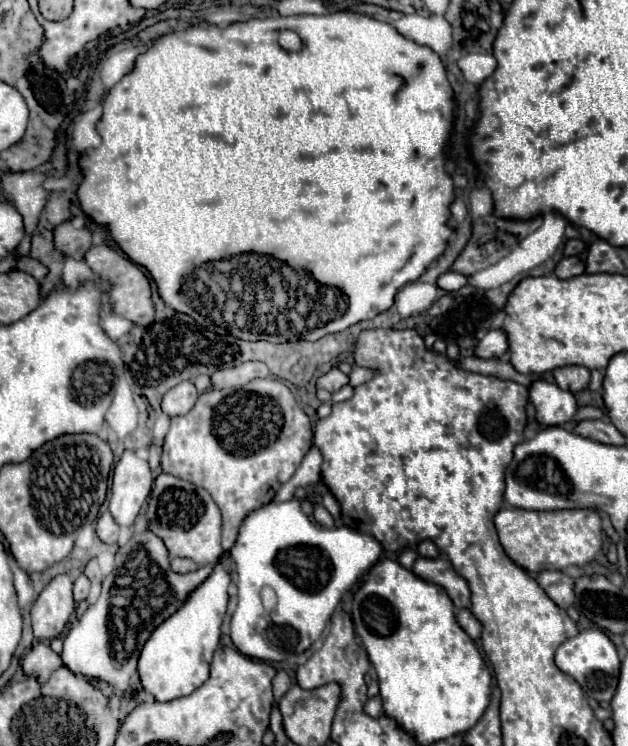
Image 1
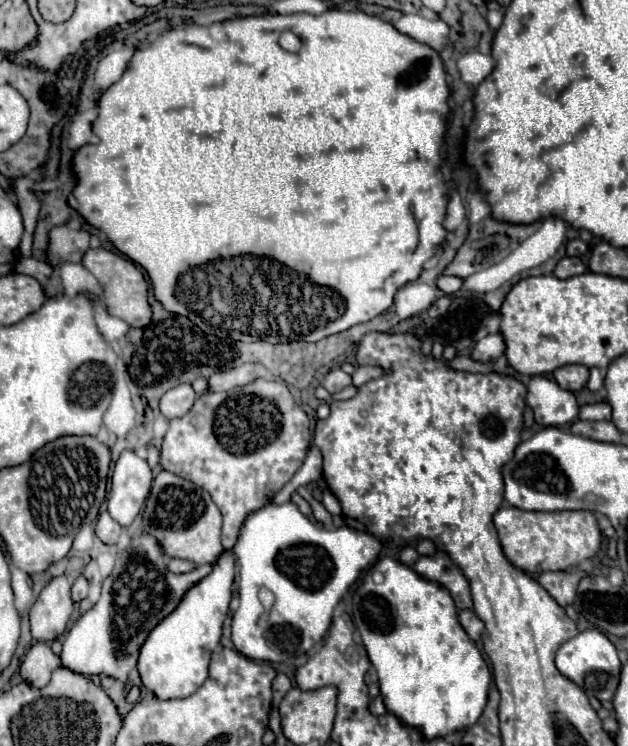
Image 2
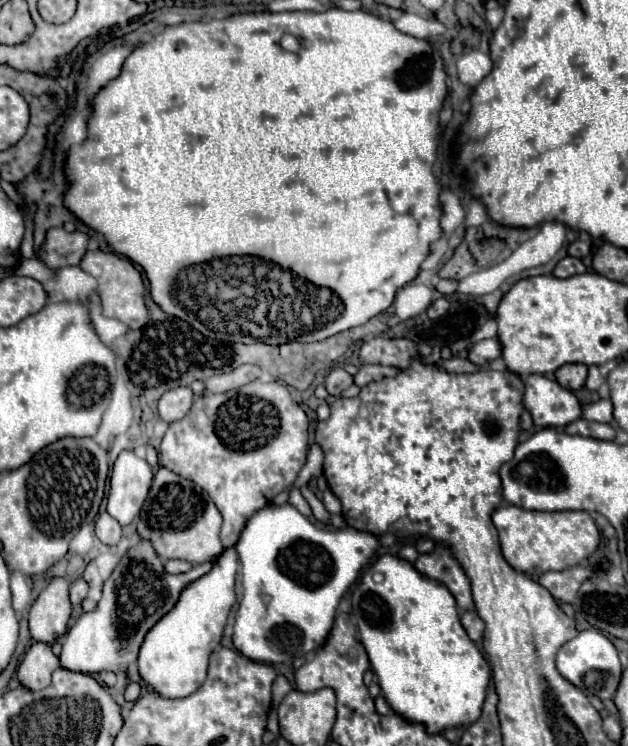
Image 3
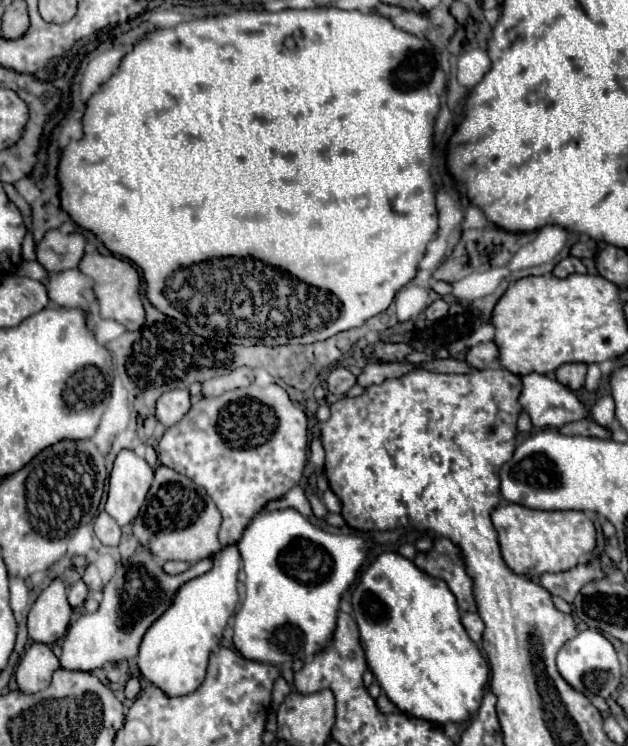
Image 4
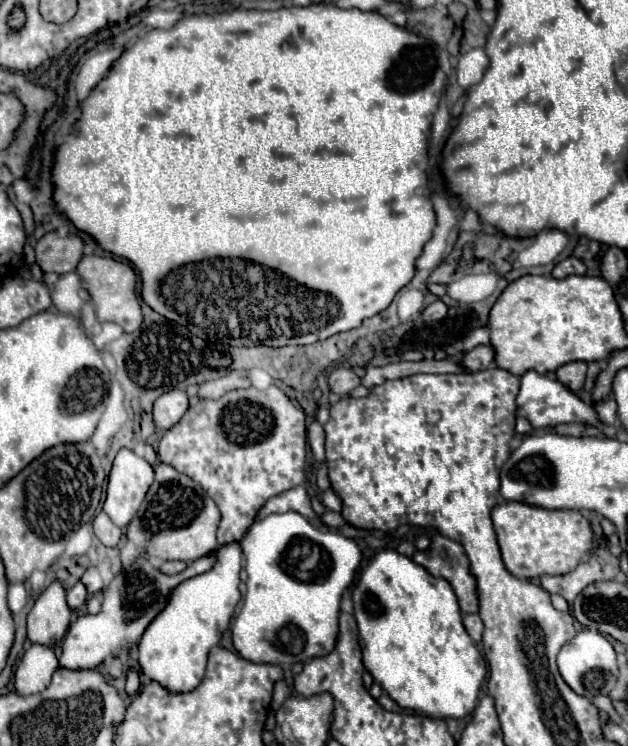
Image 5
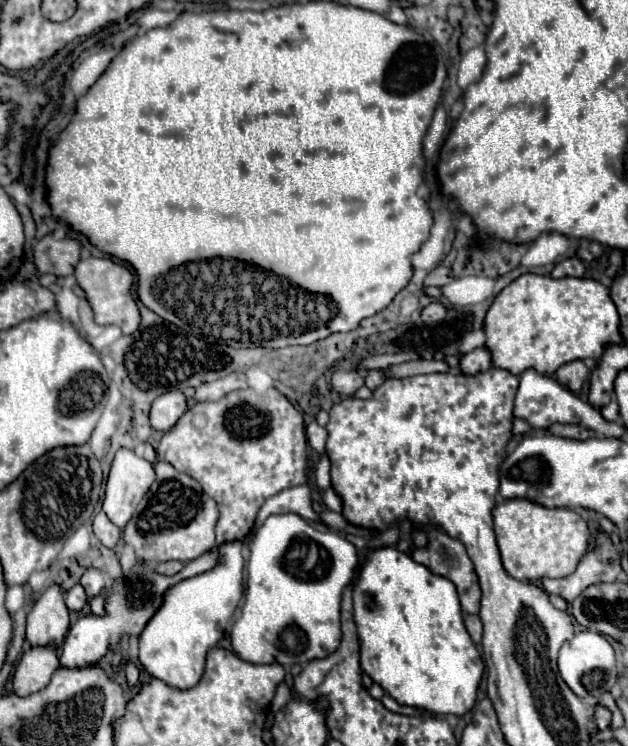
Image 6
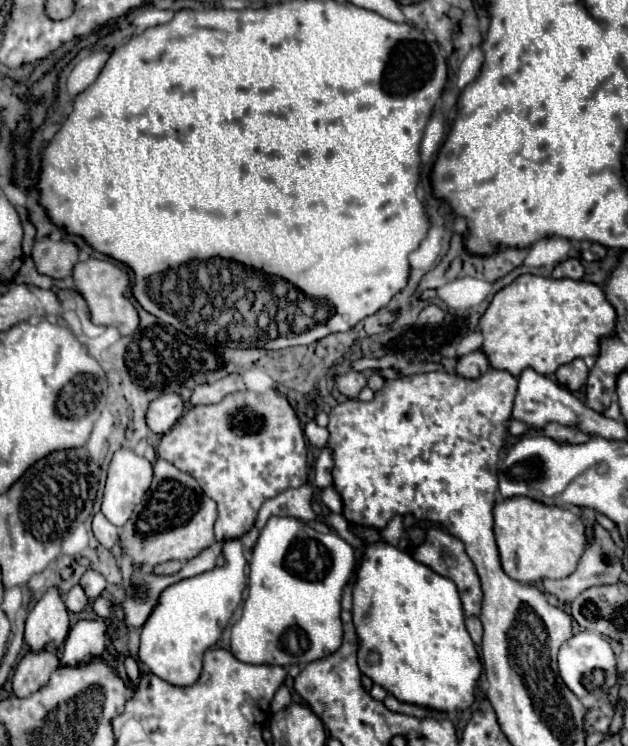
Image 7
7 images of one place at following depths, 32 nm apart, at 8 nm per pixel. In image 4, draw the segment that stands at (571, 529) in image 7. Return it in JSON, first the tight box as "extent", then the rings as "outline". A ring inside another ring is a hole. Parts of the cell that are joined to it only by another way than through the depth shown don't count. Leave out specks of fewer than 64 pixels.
{"extent":[492,504,596,576],"outline":[[[502,504],[492,512],[498,542],[506,566],[518,576],[542,576],[546,572],[566,572],[578,566],[580,558],[596,546],[596,530],[584,512],[576,510],[536,510],[520,504]]]}

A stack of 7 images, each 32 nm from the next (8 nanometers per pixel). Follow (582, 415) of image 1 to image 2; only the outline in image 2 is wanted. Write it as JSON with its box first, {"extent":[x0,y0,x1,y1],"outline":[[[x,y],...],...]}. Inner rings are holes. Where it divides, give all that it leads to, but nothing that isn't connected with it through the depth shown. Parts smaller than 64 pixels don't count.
{"extent":[580,402,612,420],"outline":[[[598,402],[598,404],[588,404],[580,408],[580,418],[582,420],[610,420],[612,418],[612,408],[608,402]]]}

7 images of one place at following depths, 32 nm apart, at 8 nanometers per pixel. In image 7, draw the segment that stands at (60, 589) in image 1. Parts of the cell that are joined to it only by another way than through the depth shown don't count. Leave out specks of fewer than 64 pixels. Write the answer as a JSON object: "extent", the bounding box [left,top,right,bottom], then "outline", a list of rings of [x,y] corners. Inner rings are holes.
{"extent":[24,588,68,652],"outline":[[[50,588],[26,618],[24,642],[32,652],[56,652],[68,636],[68,610],[56,588]]]}

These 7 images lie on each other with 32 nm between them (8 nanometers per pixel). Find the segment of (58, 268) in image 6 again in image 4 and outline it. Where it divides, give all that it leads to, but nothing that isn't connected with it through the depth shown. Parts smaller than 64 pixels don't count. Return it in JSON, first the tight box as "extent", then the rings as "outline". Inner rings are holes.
{"extent":[36,230,84,272],"outline":[[[50,230],[36,246],[36,260],[48,272],[64,272],[78,266],[84,254],[84,236],[64,236],[58,230]]]}

